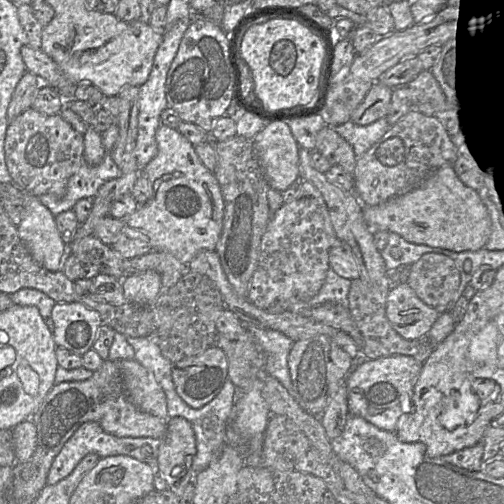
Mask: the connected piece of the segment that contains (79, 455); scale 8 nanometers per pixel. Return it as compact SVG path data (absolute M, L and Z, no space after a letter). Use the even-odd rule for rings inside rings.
M94 421L83 423L63 445L61 451L54 458L47 475L46 485L57 484L62 479L69 476L79 462L88 454L97 454L100 458L116 455L125 455L140 461L144 461L156 468L158 450L162 439L150 437L116 437L103 430L101 425ZM148 445L152 448L151 456L146 456L143 446Z

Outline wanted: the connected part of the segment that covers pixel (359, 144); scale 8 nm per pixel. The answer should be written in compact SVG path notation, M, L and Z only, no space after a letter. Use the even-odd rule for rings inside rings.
M383 117L364 126L357 125L349 120L334 127L334 129L352 146L358 158L379 141L390 127L386 117Z

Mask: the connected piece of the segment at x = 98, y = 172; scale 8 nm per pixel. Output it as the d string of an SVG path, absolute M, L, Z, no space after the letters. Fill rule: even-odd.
M117 124L111 125L101 134L104 146L102 162L91 166L83 159L78 171L70 177L64 197L58 198L52 194L43 194L38 197L54 216L73 209L77 201L82 198L94 198L103 184L120 177L121 171L113 160L113 150L118 134Z

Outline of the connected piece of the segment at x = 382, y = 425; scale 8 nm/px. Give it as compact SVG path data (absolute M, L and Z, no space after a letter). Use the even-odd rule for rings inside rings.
M401 354L376 359L365 357L344 380L349 414L360 416L380 429L394 432L400 416L412 409L413 388L422 366L423 362Z

